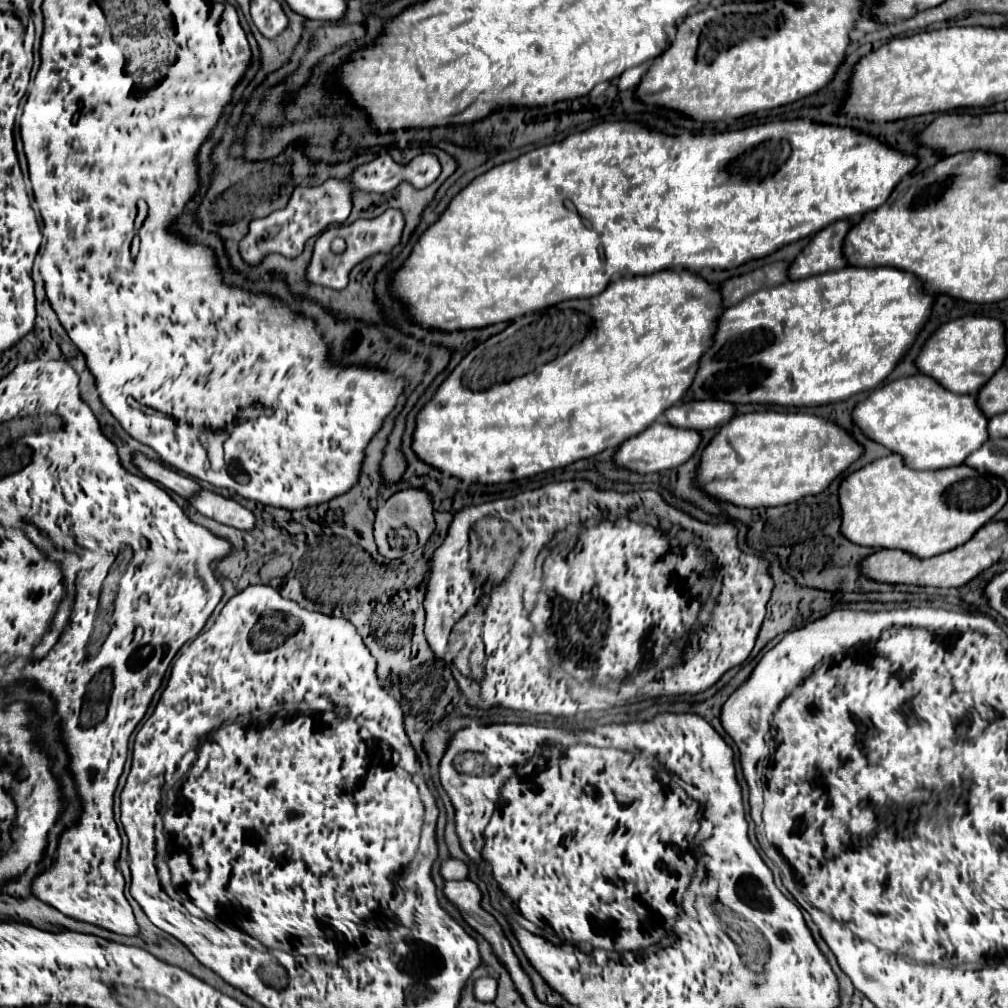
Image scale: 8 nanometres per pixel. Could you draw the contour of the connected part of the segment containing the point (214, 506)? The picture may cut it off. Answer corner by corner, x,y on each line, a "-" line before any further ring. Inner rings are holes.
202,490
190,502
194,504
194,508
200,514
204,514
216,522
222,522
226,526
232,526
238,530
254,530
256,528
254,512
250,512
248,508
244,508
242,504
238,504
232,498
224,498
216,492

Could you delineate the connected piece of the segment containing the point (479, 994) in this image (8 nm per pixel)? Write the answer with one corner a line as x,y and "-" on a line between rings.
494,978
474,980
474,994
482,1002
492,1002
496,998
496,990
498,990
498,980
494,980

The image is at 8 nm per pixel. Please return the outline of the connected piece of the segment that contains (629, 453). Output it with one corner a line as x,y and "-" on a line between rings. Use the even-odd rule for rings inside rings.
654,422
650,428
646,428
642,434
626,440
614,460
618,466
622,468
630,468
630,470
636,470
640,474
648,474
648,472
658,472
658,470
666,470
666,468
674,468
674,466
680,466
684,462
688,462
692,458
692,454
698,450
702,442
702,434
696,432
696,430
690,430
690,428
676,428
676,426
670,426
670,424
664,424
664,422

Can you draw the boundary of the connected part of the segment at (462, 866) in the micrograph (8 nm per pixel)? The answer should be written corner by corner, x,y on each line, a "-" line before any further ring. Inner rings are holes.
448,860
442,864
442,876
446,880
464,880
468,878
468,864
462,860

